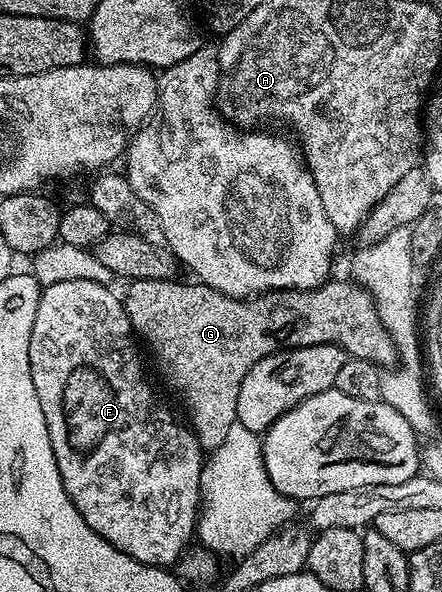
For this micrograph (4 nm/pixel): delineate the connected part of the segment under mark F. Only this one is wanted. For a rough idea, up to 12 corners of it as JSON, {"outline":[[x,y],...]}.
{"outline":[[112,286],[44,288],[31,381],[67,497],[168,568],[203,452]]}

